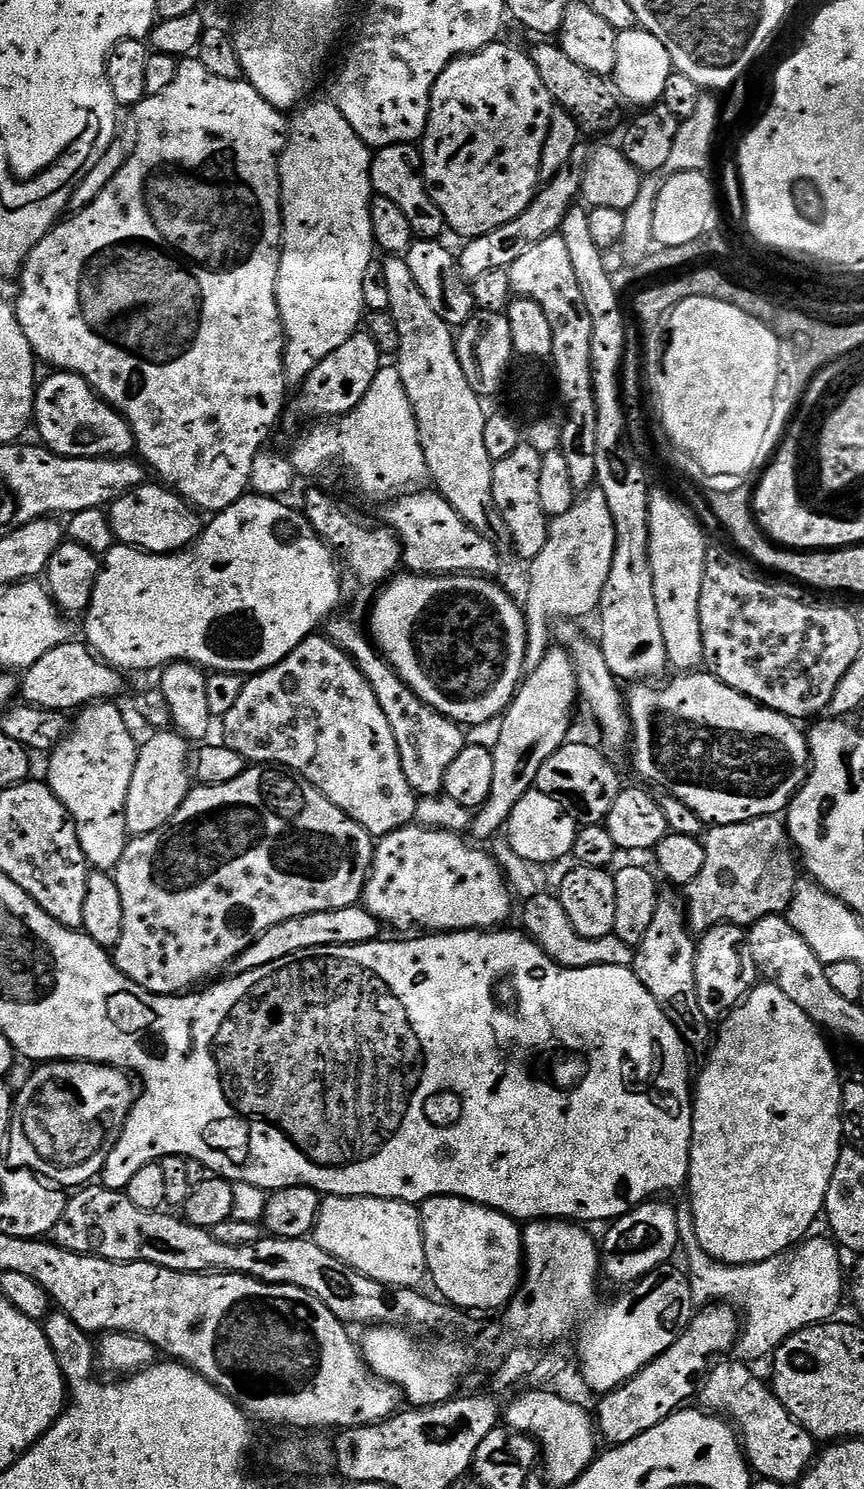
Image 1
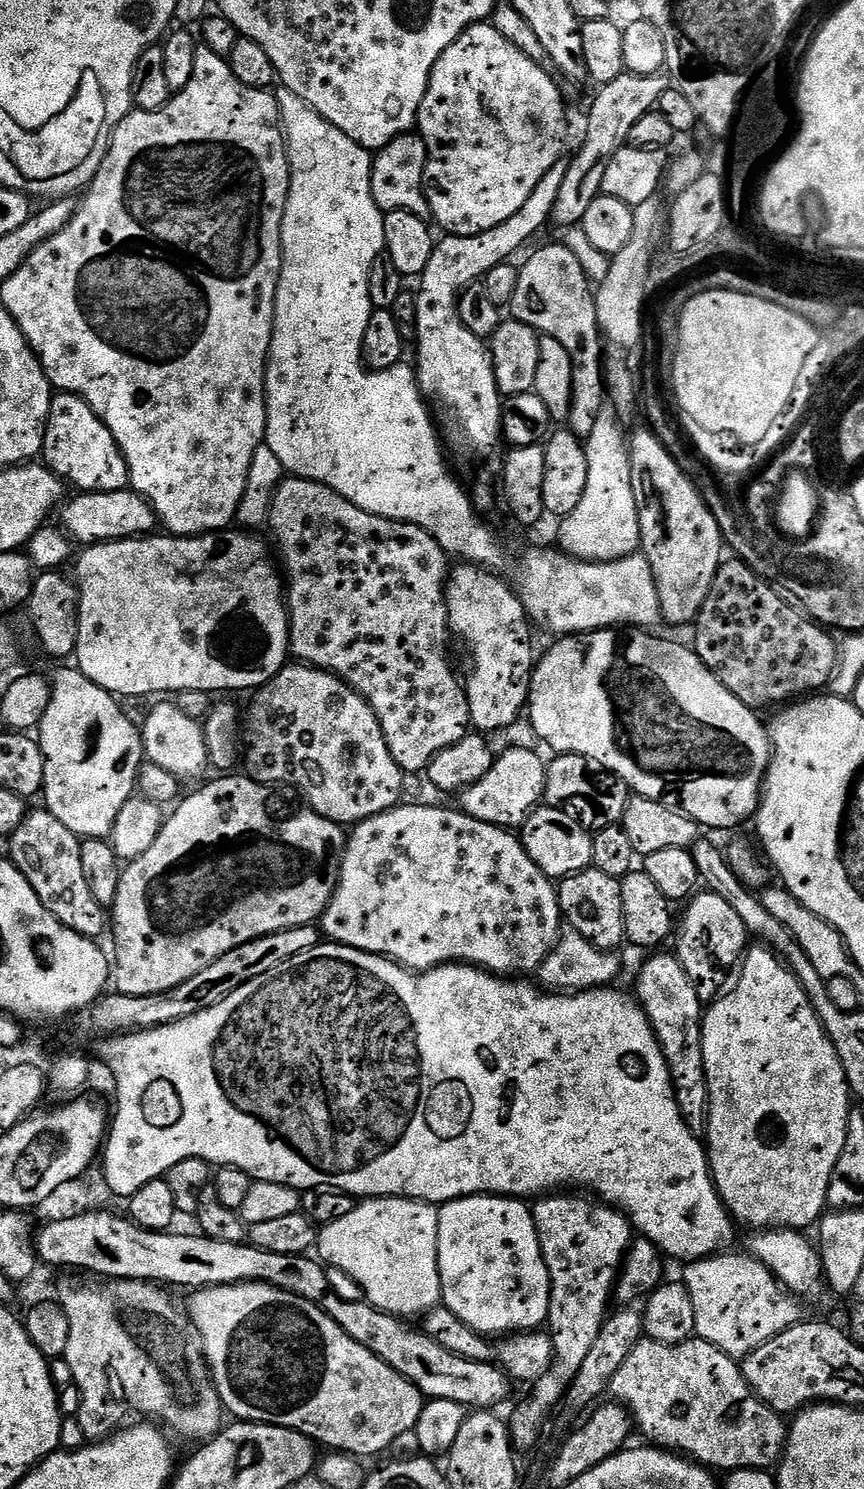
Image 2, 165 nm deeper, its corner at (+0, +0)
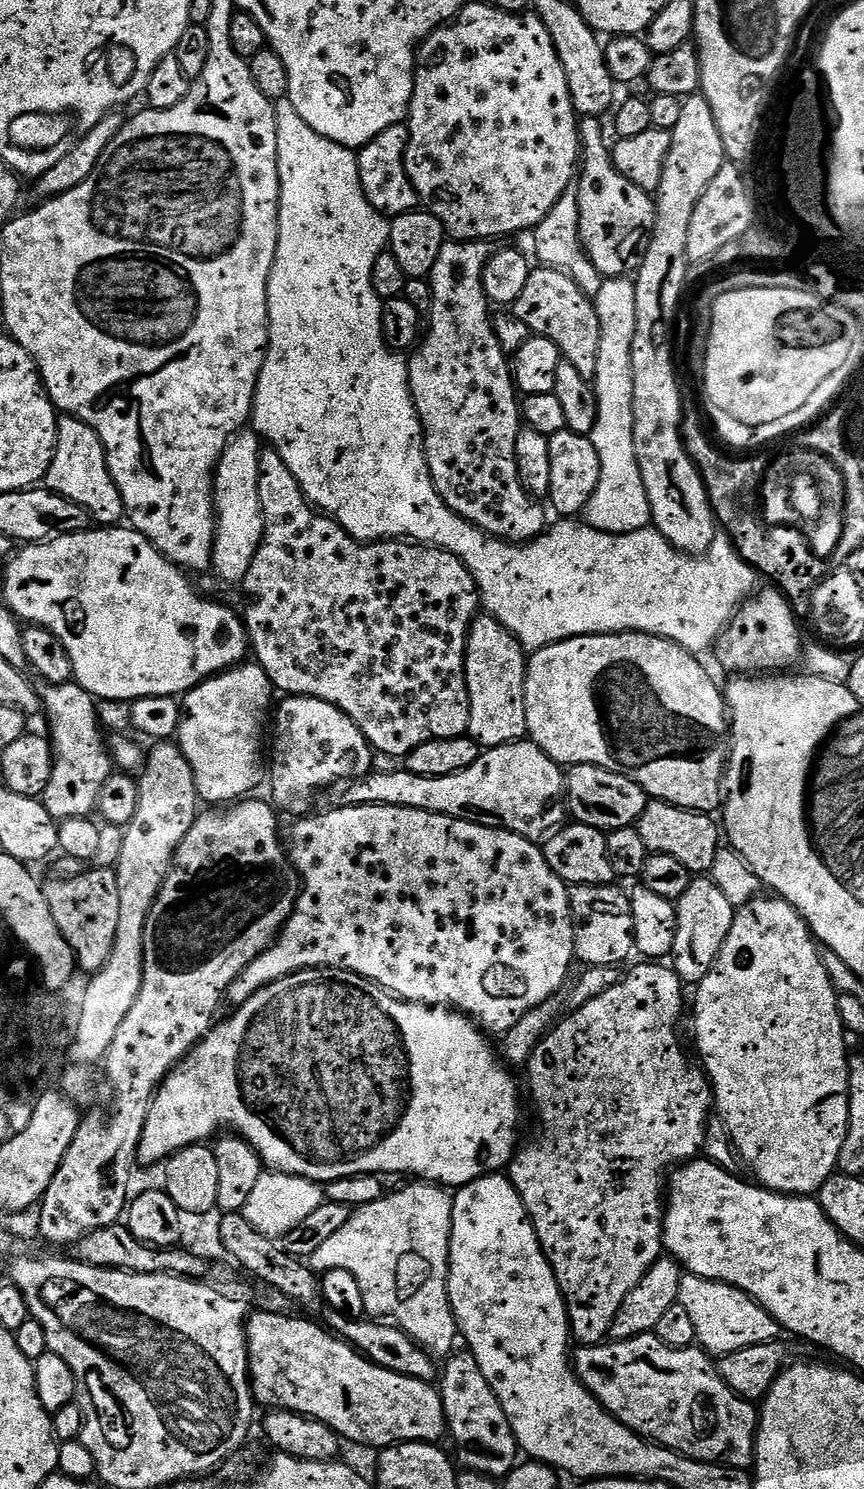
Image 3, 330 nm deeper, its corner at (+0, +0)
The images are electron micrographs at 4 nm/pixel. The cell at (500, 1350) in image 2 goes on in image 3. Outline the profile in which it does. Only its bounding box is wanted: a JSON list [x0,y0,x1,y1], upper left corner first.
[574,1332,757,1470]

